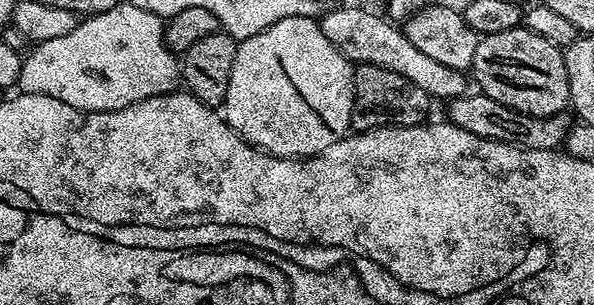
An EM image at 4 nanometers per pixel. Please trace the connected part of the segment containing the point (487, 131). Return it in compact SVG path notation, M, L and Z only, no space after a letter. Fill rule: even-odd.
M465 92L461 98L451 99L447 103L446 118L458 128L466 128L466 132L474 132L474 136L520 146L524 150L560 150L568 135L572 133L574 118L571 113L565 112L545 118L526 116L514 108L506 108L506 104L498 104L498 100L490 100L490 96L479 92L471 94Z

